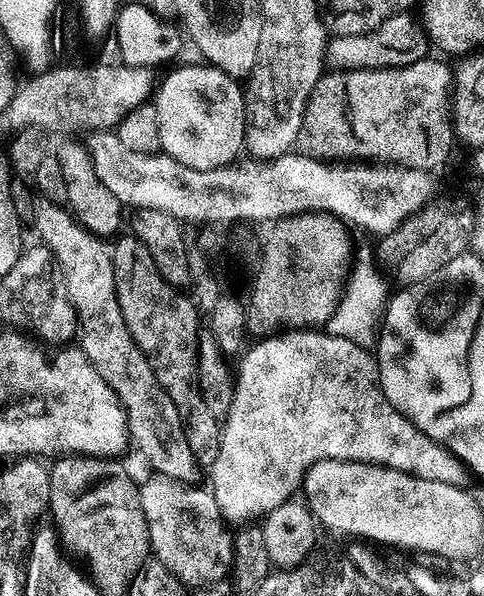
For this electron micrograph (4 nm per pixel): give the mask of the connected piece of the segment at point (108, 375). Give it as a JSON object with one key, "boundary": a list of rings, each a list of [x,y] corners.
{"boundary":[[[42,198],[35,201],[35,219],[33,227],[39,231],[44,245],[50,248],[57,265],[58,275],[61,277],[62,287],[65,289],[72,306],[77,313],[78,339],[89,362],[109,382],[113,394],[127,410],[127,428],[132,441],[139,443],[139,452],[147,459],[152,473],[168,476],[181,484],[194,485],[201,472],[201,465],[195,461],[193,450],[189,450],[189,438],[185,438],[185,430],[181,422],[181,414],[177,414],[177,406],[173,406],[173,398],[165,394],[161,382],[157,382],[157,374],[149,366],[143,351],[133,342],[129,330],[125,326],[125,318],[121,318],[121,306],[117,302],[117,286],[113,278],[113,262],[111,248],[108,247],[95,233],[87,231],[64,205],[54,204]]]}

